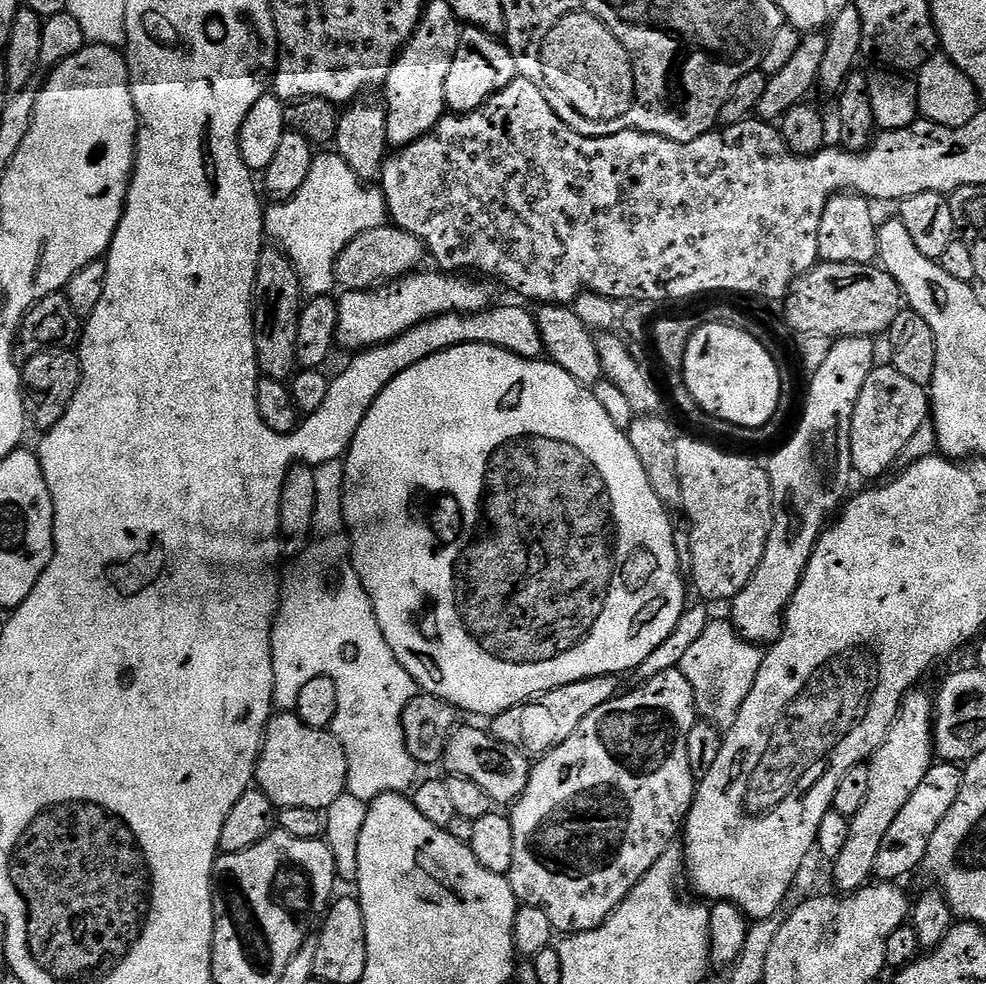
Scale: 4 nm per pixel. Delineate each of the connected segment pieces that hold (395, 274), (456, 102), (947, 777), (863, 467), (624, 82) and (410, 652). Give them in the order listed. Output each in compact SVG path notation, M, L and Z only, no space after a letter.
M395 226L366 230L366 234L358 234L358 238L354 238L354 242L350 242L346 250L338 254L336 284L350 292L362 292L365 288L398 280L417 271L423 265L420 264L423 260L426 260L424 243L414 238L414 234Z
M465 27L460 34L458 54L454 54L454 62L450 62L450 75L446 78L444 103L447 111L452 114L472 112L494 94L506 90L506 86L510 86L516 77L514 58L503 39L491 36L480 28Z
M936 762L922 778L922 782L914 794L910 794L910 800L890 822L890 830L882 838L882 846L878 850L878 858L874 862L873 873L880 878L896 878L892 876L904 876L917 867L921 867L924 855L928 853L928 839L938 830L938 822L948 813L948 805L954 802L956 789L960 787L962 772L955 763Z
M891 366L873 367L862 386L862 394L858 394L850 426L853 473L857 477L865 476L868 482L880 478L875 476L882 475L895 460L903 457L906 442L914 438L914 430L929 423L929 420L930 396L925 385L910 382L910 378L898 374L898 370Z
M571 12L543 39L541 79L590 121L613 121L632 109L636 98L632 56L623 42L589 12Z
M463 344L463 345L462 345L462 346L458 346L458 347L457 347L457 348L451 348L451 349L450 349L450 350L446 350L446 351L445 351L445 352L439 352L439 353L438 353L438 354L434 354L434 355L433 355L433 356L431 356L431 357L430 357L430 358L426 358L426 359L425 359L425 360L423 360L423 361L422 361L422 362L418 362L418 363L417 363L417 364L415 364L415 365L414 365L414 366L410 366L410 370L406 370L406 371L405 371L405 372L403 372L403 373L402 373L402 374L398 374L398 375L397 375L397 376L396 376L396 377L395 377L395 378L394 378L394 382L390 382L390 383L389 383L389 384L387 384L387 386L386 386L386 387L384 387L384 389L383 389L383 390L382 390L382 394L378 394L378 398L377 398L377 399L376 399L376 401L374 401L374 402L373 402L373 404L372 404L372 405L371 405L371 406L370 406L370 410L369 410L369 411L368 411L368 413L367 413L367 414L366 414L366 418L362 418L362 426L358 426L358 434L354 434L354 438L353 438L353 439L352 439L352 445L350 445L350 447L348 447L348 450L347 450L347 453L346 453L346 455L345 455L345 456L344 456L344 457L343 457L343 460L342 460L342 463L343 463L343 466L344 466L344 526L345 526L345 529L347 529L347 531L348 531L348 532L349 532L349 533L350 533L350 555L351 555L351 557L352 557L352 565L353 565L353 566L354 566L354 570L355 570L355 571L356 571L356 573L357 573L357 574L358 574L358 578L359 578L359 579L360 579L360 581L361 581L361 582L362 582L362 586L363 586L363 587L364 587L364 589L365 589L365 590L366 590L366 594L367 594L367 595L368 595L368 597L369 597L369 598L370 598L370 602L371 602L371 603L372 603L372 605L373 605L373 606L374 606L374 614L375 614L375 615L376 615L376 617L377 617L377 618L378 618L378 626L382 626L382 634L383 634L383 635L384 635L384 637L385 637L385 638L386 638L386 642L390 642L390 650L394 650L394 658L398 658L398 662L402 662L402 666L403 666L403 667L404 667L404 668L405 668L405 670L407 670L407 671L408 671L408 673L409 673L409 674L410 674L410 678L414 678L414 679L415 679L415 680L416 680L416 687L417 687L417 689L419 689L419 691L420 691L420 692L428 692L428 693L429 693L429 694L430 694L430 695L431 695L431 696L441 696L441 698L443 698L443 699L444 699L444 700L445 700L445 701L446 701L446 702L450 702L450 703L451 703L451 704L452 704L452 705L453 705L453 706L454 706L454 707L456 707L456 709L457 709L457 710L459 710L459 711L460 711L460 712L461 712L461 713L464 713L464 712L473 712L473 714L474 714L474 715L476 715L476 716L485 716L485 718L491 718L491 717L493 717L493 716L497 716L497 714L498 714L498 713L499 713L499 712L505 712L505 711L506 711L506 710L510 710L510 709L511 709L511 708L513 708L513 707L514 707L514 706L515 706L515 705L516 705L516 704L523 704L523 703L524 703L524 701L525 701L525 700L530 700L530 699L532 699L532 697L534 697L534 696L539 696L539 695L540 695L540 693L542 693L542 692L549 692L549 691L550 691L550 690L554 690L554 689L555 689L555 688L557 688L557 687L558 687L558 686L566 686L566 685L567 685L567 684L569 684L569 683L570 683L570 682L578 682L578 681L579 681L579 680L585 680L585 679L586 679L586 678L594 678L594 677L595 677L595 676L616 676L616 675L617 675L617 674L621 674L621 673L620 673L620 672L628 672L628 673L631 673L631 672L632 672L632 671L633 671L633 670L634 670L634 669L636 669L636 668L637 668L637 667L638 667L638 665L639 665L639 664L641 664L641 663L642 663L642 662L646 662L646 658L650 658L650 654L654 654L654 650L658 650L658 646L662 646L662 642L666 642L666 638L667 638L667 637L668 637L668 636L669 636L669 634L670 634L670 633L672 633L672 631L673 631L673 630L674 630L674 626L676 626L676 625L677 625L677 624L678 624L678 618L682 618L682 614L683 614L683 613L684 613L684 609L685 609L685 607L686 607L686 601L684 601L684 584L685 584L685 588L686 588L686 580L685 580L685 577L684 577L684 580L683 580L683 578L682 578L682 577L680 577L680 562L682 562L682 556L681 556L681 554L680 554L680 553L679 553L679 552L678 552L678 550L676 550L676 549L675 549L675 534L674 534L674 530L673 530L673 529L672 529L672 516L671 516L671 515L670 515L670 512L669 512L669 509L668 509L668 508L667 508L667 507L666 507L666 506L665 506L665 504L664 504L664 503L663 503L663 502L661 502L661 501L660 501L660 499L659 499L659 498L658 498L658 494L654 494L654 490L650 490L650 478L646 478L646 470L642 470L642 462L638 462L638 454L634 454L634 446L630 446L630 442L629 442L629 441L628 441L628 433L627 433L627 431L624 431L624 430L622 430L622 429L619 429L619 428L617 428L617 426L614 426L614 423L612 423L612 422L611 422L611 420L610 420L610 416L609 416L609 414L607 414L607 412L606 412L606 410L604 410L604 409L603 409L603 408L602 408L602 405L601 405L601 403L600 403L600 402L598 402L598 400L597 400L597 399L596 399L596 398L595 398L595 394L594 394L594 392L593 392L593 391L592 391L592 390L589 390L589 389L588 389L588 388L587 388L587 387L585 387L585 385L582 385L582 384L580 384L580 383L579 383L579 382L578 382L578 381L577 381L577 380L575 380L575 379L574 379L574 378L570 378L570 374L566 374L566 370L562 370L562 369L561 369L561 368L560 368L560 367L558 367L558 366L557 366L557 365L556 365L556 364L553 364L553 363L551 363L551 362L549 362L549 361L548 361L548 360L547 360L547 359L544 359L544 358L541 358L541 359L538 359L538 360L527 360L527 359L526 359L526 358L522 358L522 357L521 357L521 356L515 356L515 354L514 354L514 353L513 353L513 352L507 352L507 351L506 351L506 350L502 350L502 349L501 349L501 348L495 348L495 347L494 347L494 346L486 346L486 345L485 345L485 344Z

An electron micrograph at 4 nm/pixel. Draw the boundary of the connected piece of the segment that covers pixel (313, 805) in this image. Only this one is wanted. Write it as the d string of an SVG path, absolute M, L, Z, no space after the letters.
M291 711L273 715L264 732L260 760L256 764L255 783L277 809L302 806L323 813L334 798L345 795L348 786L348 763L345 745L331 731L306 726Z

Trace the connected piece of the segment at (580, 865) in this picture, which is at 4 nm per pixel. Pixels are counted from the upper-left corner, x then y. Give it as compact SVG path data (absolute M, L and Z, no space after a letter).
M671 668L654 678L643 681L633 692L617 694L611 700L607 700L602 706L590 710L586 718L562 742L553 748L551 752L544 753L531 765L526 782L526 790L511 805L510 819L514 832L514 862L508 871L508 884L512 888L512 893L516 895L520 904L538 906L538 910L543 910L546 918L550 918L553 929L560 934L571 934L592 931L603 924L616 907L628 897L630 890L638 886L638 882L658 862L658 858L667 848L673 847L672 840L681 835L682 825L688 818L688 812L692 808L692 799L696 796L698 780L691 770L690 762L687 758L687 739L690 730L698 721L696 710L696 699L694 690L690 690L690 682L682 675L679 668Z

